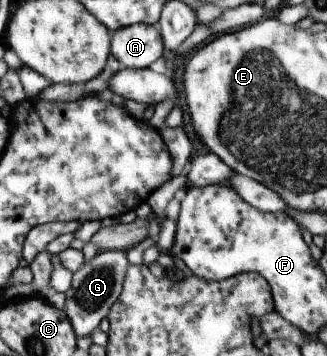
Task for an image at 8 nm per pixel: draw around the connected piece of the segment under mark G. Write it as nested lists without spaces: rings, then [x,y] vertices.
[[[98,251],[91,261],[86,261],[80,271],[75,272],[71,288],[65,293],[64,310],[69,314],[78,337],[93,337],[102,319],[107,319],[113,305],[118,303],[124,289],[130,261],[125,251]]]

